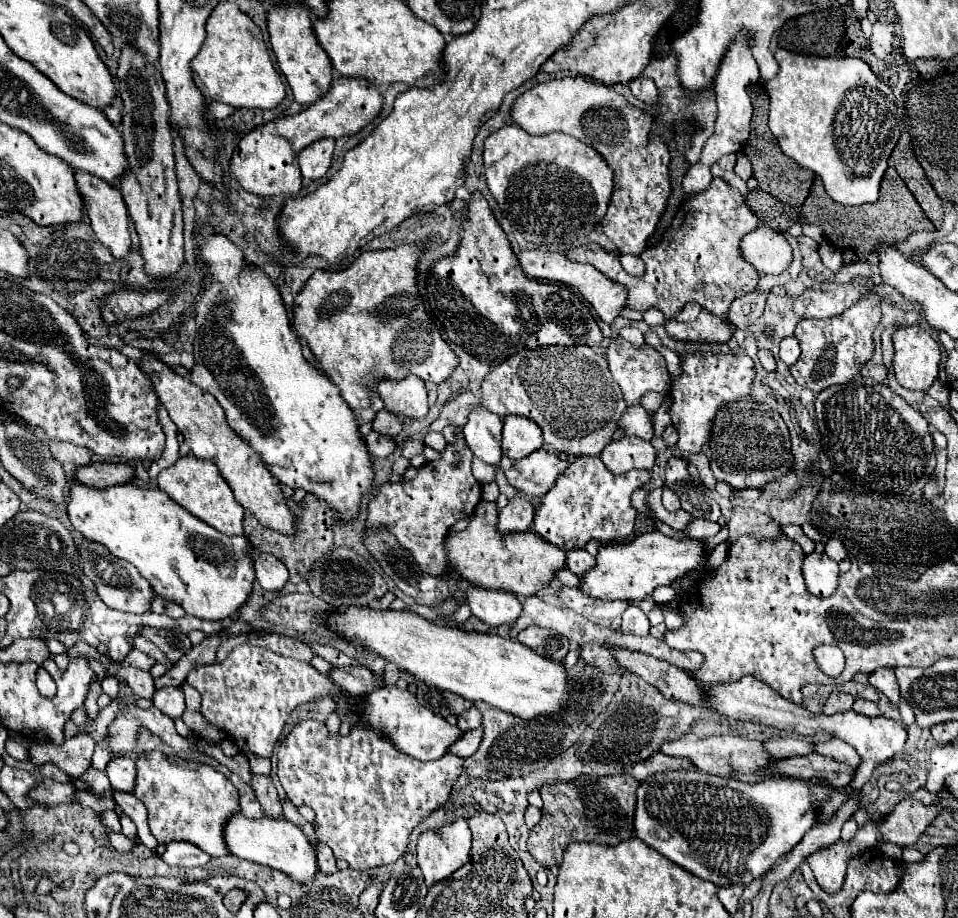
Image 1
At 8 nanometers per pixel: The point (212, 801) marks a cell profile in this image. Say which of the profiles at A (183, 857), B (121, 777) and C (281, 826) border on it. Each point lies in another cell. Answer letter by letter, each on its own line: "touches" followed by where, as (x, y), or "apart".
A: touches (193, 845)
B: touches (135, 774)
C: touches (224, 832)

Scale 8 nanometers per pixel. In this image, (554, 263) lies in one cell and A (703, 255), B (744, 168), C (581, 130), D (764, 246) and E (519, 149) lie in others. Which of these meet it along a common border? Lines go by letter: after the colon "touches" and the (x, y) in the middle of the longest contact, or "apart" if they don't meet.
A: touches (600, 272)
B: apart
C: apart
D: apart
E: touches (547, 249)

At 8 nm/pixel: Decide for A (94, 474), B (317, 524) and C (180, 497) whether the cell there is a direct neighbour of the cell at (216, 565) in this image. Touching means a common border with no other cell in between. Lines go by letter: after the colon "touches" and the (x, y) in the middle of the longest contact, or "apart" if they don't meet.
A: touches (102, 488)
B: touches (247, 539)
C: touches (196, 517)

